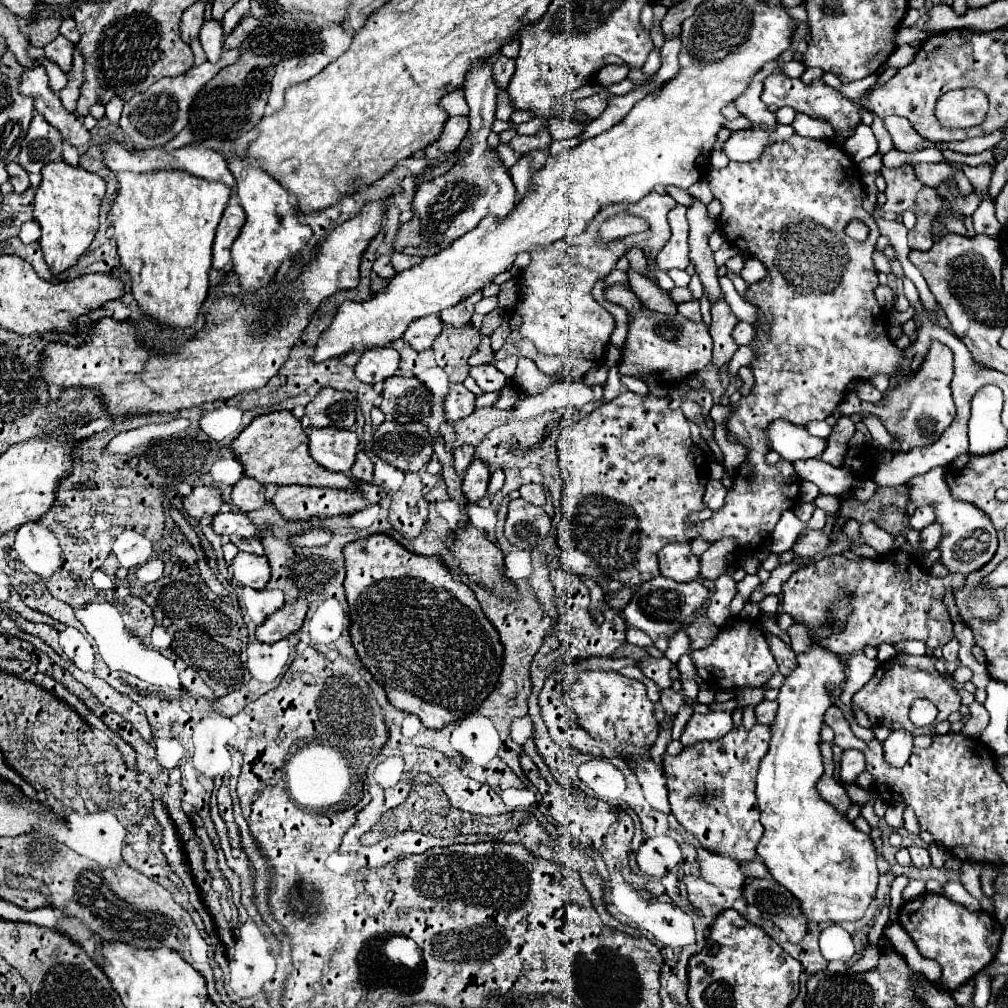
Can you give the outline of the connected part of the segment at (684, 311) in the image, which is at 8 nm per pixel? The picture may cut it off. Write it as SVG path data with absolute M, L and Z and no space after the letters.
M689 300L677 306L677 312L693 322L701 322L701 312L699 312L699 302L697 300Z

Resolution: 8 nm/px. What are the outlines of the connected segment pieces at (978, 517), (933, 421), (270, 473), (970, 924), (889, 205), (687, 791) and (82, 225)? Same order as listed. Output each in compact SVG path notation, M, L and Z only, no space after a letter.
M933 468L927 474L911 478L907 484L911 486L909 488L909 508L907 508L909 514L913 514L921 506L933 506L933 510L935 510L935 522L939 522L943 528L943 538L937 546L941 550L939 562L943 566L947 566L949 572L959 572L959 574L967 576L967 574L979 570L981 566L985 566L993 558L993 554L997 550L997 532L995 532L991 520L981 510L971 506L969 502L959 502L951 496L951 492L945 484L943 468Z
M931 342L919 370L913 372L909 380L903 380L893 390L889 390L889 394L883 396L883 404L861 402L863 412L875 414L893 436L893 454L899 454L901 450L913 450L913 446L929 446L929 442L935 442L937 436L941 436L941 432L951 424L951 420L955 418L951 376L953 352L941 342Z
M271 412L257 416L233 442L231 450L243 464L243 472L249 478L259 480L261 484L309 484L309 486L325 486L325 488L341 488L347 490L353 486L353 482L339 472L329 472L321 468L311 456L309 456L309 440L301 426L301 422L289 412Z
M925 894L923 898L905 902L899 912L899 922L913 938L921 956L933 958L941 964L947 990L959 988L989 966L997 954L1003 932L1001 924L991 914L983 910L969 912L967 908L951 902L941 894Z
M903 164L899 168L891 168L891 170L887 170L883 166L881 174L883 174L885 182L887 182L887 190L885 190L887 202L883 206L875 207L874 217L881 217L880 212L895 211L897 214L902 214L906 210L913 210L915 216L917 216L917 224L915 224L913 230L909 230L909 248L913 248L913 250L929 250L933 246L933 220L935 220L937 212L941 212L941 206L943 206L941 198L937 196L937 190L921 184L915 178L913 168L909 164Z
M755 724L749 732L741 726L719 740L697 742L679 756L663 756L669 804L677 822L691 832L703 848L727 854L735 862L759 860L755 846L761 840L763 828L759 822L753 776L769 748L769 738L769 726Z
M63 160L47 164L41 174L43 180L35 194L33 216L41 226L39 244L45 254L45 262L53 274L61 274L77 264L95 238L99 228L99 206L105 196L105 182L101 176L87 172L81 166L73 168Z

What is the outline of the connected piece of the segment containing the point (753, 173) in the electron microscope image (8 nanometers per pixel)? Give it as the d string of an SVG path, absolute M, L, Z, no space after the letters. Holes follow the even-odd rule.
M793 134L787 140L779 140L763 150L753 162L729 162L727 168L709 172L709 188L723 204L719 218L721 230L729 242L733 242L749 256L761 260L767 268L767 276L751 284L745 292L745 300L759 310L759 318L753 324L757 330L751 348L755 352L749 368L753 370L753 388L749 396L743 396L727 418L727 434L749 448L745 462L739 466L733 486L727 490L721 510L701 524L689 528L689 540L703 538L709 544L721 538L735 538L737 550L757 550L763 538L771 536L775 524L785 510L793 510L799 500L801 480L791 462L779 462L769 466L763 462L771 450L765 442L765 426L777 418L785 418L795 426L807 426L815 420L825 420L845 400L849 384L853 380L867 380L873 374L891 376L901 364L901 350L887 336L887 316L877 304L873 290L879 286L877 270L873 266L873 248L879 238L879 228L873 218L863 210L863 182L857 164L833 142L811 140ZM851 220L861 220L869 228L865 242L857 242L845 234Z

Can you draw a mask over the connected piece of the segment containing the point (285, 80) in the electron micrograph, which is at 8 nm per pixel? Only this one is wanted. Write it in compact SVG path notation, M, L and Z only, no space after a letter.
M315 52L315 54L303 54L303 56L293 56L291 60L283 60L277 66L277 72L273 76L271 82L271 94L269 94L269 110L277 112L283 108L285 100L285 90L293 84L305 82L309 78L313 78L315 74L319 74L327 64L329 64L329 56L325 56L323 52Z

